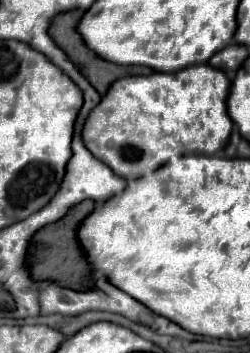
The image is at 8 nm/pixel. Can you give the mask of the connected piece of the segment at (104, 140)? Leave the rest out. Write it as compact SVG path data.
M193 65L177 73L151 73L117 79L85 119L81 139L99 161L105 161L105 165L109 165L119 177L127 181L135 181L155 171L173 155L219 153L227 145L233 125L225 107L229 85L231 83L225 73L219 73L219 69L213 69L211 65Z

